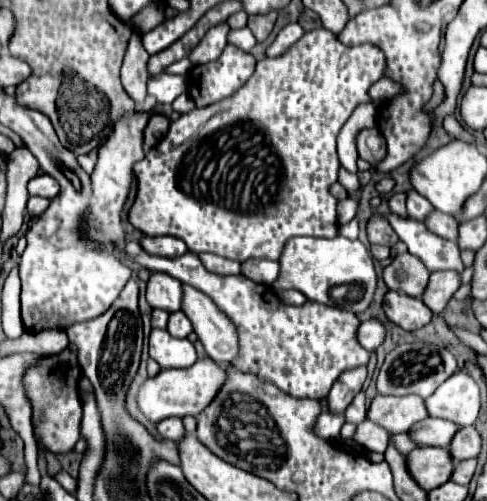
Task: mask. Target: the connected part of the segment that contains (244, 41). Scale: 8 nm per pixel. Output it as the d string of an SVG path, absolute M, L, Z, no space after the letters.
M250 28L232 30L232 32L230 32L230 38L228 38L228 42L230 42L230 44L234 44L234 46L238 46L238 48L242 48L244 52L250 52L250 50L252 50L252 48L258 44Z

